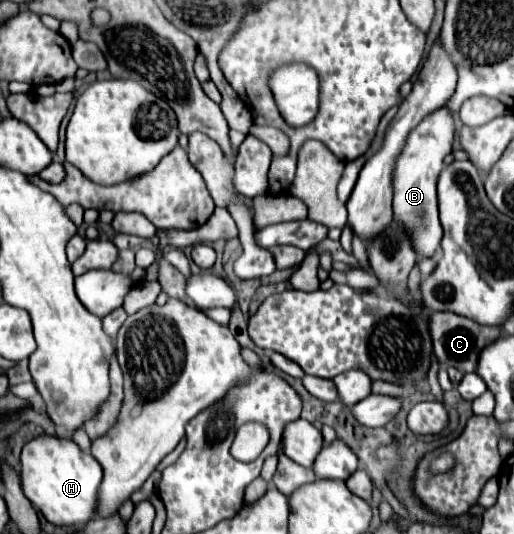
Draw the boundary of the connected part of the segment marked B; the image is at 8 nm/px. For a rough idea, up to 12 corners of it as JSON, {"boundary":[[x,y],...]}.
{"boundary":[[432,112],[408,136],[394,168],[394,218],[420,256],[442,226],[436,180],[454,122]]}

